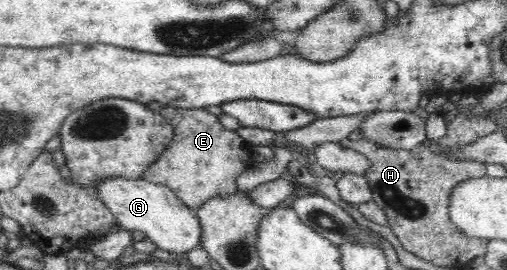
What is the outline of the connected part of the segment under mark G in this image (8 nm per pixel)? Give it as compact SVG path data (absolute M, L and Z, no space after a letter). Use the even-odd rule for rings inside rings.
M104 178L91 190L112 211L122 229L144 233L158 249L171 254L188 253L201 244L203 231L200 220L167 186L152 184L143 178Z

